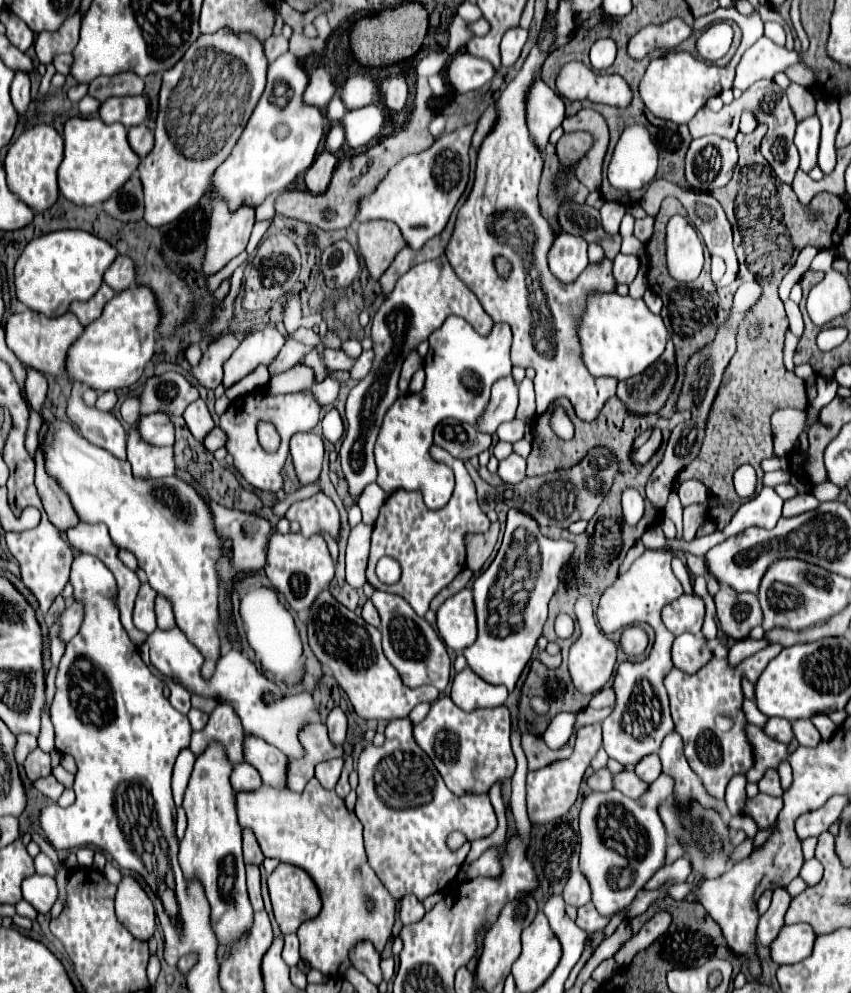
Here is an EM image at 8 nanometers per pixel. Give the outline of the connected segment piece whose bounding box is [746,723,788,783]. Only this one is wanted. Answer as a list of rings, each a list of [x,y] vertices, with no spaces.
[[[746,723],[746,737],[752,745],[752,755],[754,755],[754,765],[748,769],[746,779],[752,783],[758,783],[768,767],[778,767],[782,759],[788,757],[786,745],[762,735],[760,727],[754,727],[752,723]]]

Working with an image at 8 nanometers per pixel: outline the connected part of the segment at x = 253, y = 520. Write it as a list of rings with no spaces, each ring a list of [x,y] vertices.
[[[176,469],[176,477],[180,477],[182,481],[186,481],[188,485],[192,485],[202,497],[204,501],[208,503],[210,511],[212,511],[212,517],[214,517],[214,529],[218,533],[218,537],[222,541],[230,541],[232,547],[230,547],[230,553],[222,555],[216,563],[216,569],[218,569],[218,579],[222,583],[232,583],[238,575],[248,575],[248,573],[256,573],[260,571],[264,565],[266,565],[266,545],[268,545],[268,539],[272,535],[272,525],[268,523],[268,519],[260,517],[260,515],[254,515],[254,513],[242,513],[242,511],[236,511],[236,509],[226,509],[218,503],[214,503],[206,489],[188,473],[188,471],[182,471],[182,469]]]

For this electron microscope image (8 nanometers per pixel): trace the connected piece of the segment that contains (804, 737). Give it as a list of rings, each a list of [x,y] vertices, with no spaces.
[[[808,719],[792,721],[792,733],[794,733],[794,739],[796,739],[800,745],[806,745],[806,747],[812,747],[812,745],[818,743],[818,739],[820,739],[816,727],[814,727]]]

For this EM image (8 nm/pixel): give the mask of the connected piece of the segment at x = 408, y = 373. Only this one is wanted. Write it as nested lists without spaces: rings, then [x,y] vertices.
[[[414,349],[414,351],[410,351],[410,355],[406,357],[404,367],[402,367],[402,375],[400,375],[400,383],[398,383],[402,393],[408,391],[408,383],[410,383],[410,379],[412,379],[412,375],[414,375],[420,367],[422,367],[422,357],[420,357],[418,351]]]

